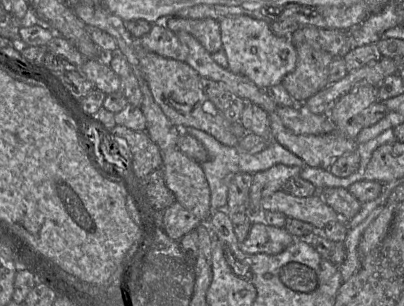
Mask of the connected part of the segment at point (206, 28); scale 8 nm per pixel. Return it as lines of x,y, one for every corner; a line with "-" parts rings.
171,16
165,19
166,27
174,33
186,31
194,36
203,47
213,54
222,49
219,21
205,19
190,19

